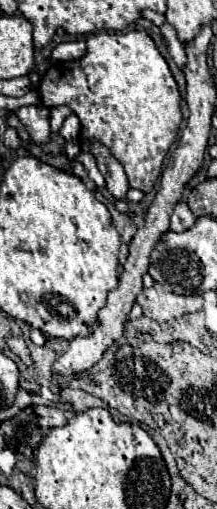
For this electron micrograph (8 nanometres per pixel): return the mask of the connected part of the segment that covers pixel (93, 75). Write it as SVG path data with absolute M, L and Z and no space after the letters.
M144 31L88 35L82 59L54 63L40 81L44 107L68 105L80 119L80 139L102 143L124 167L130 187L150 193L182 123L178 85Z

